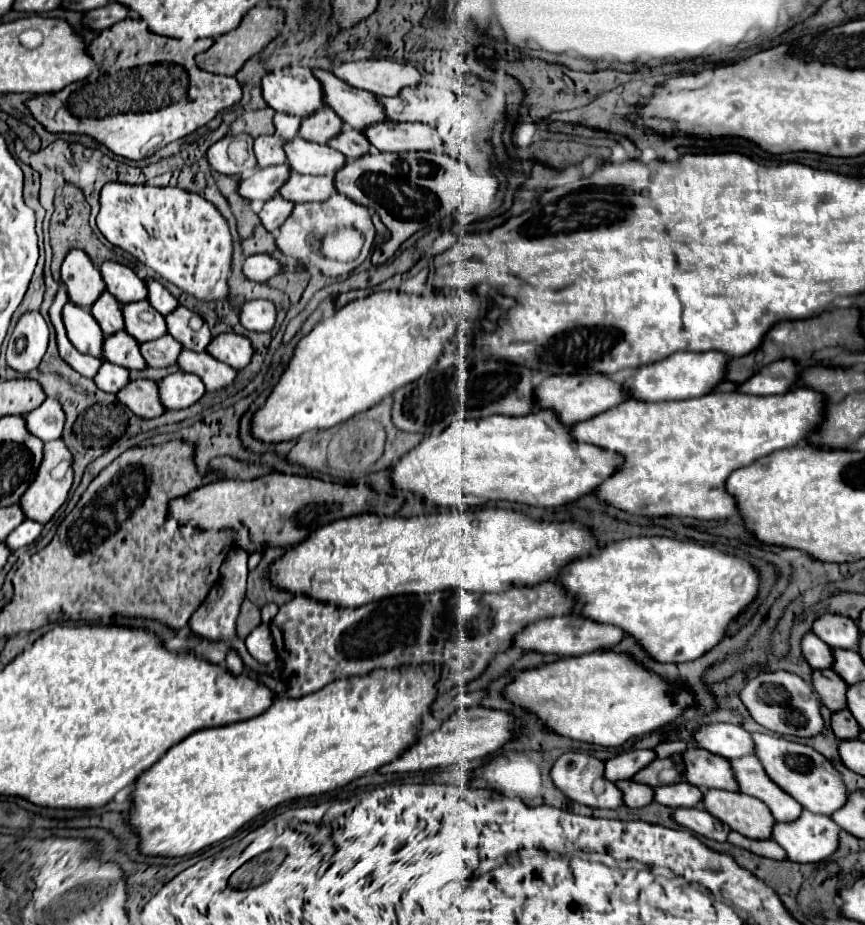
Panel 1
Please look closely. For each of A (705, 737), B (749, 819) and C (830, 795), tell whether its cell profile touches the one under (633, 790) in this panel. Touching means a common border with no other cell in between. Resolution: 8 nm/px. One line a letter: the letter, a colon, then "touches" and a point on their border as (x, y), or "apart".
A: apart
B: apart
C: apart

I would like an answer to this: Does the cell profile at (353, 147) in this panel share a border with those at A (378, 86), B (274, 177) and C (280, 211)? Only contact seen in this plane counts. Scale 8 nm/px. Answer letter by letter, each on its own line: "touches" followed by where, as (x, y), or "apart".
A: apart
B: apart
C: apart

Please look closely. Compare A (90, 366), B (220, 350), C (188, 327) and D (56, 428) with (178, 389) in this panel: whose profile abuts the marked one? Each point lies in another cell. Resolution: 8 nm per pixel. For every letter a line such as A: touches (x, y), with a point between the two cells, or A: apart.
A: apart
B: apart
C: apart
D: apart

